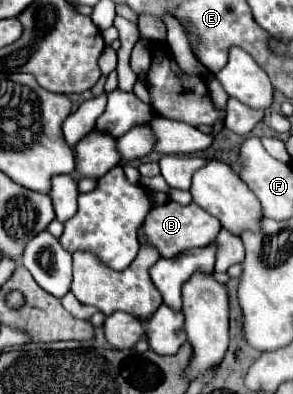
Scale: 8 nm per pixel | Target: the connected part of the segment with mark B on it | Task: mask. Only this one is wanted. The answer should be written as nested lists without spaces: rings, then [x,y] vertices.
[[[169,201],[165,205],[155,205],[149,215],[145,217],[143,223],[143,233],[145,233],[145,241],[149,245],[153,245],[161,257],[169,259],[179,255],[181,251],[187,249],[195,249],[195,247],[205,247],[207,243],[213,243],[217,239],[217,233],[221,231],[221,223],[219,219],[215,219],[213,215],[205,213],[199,205],[191,203],[187,207]]]

